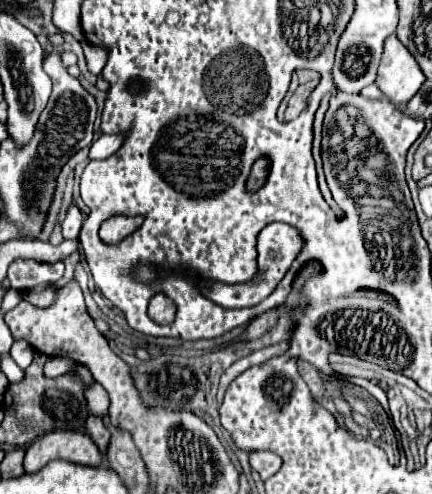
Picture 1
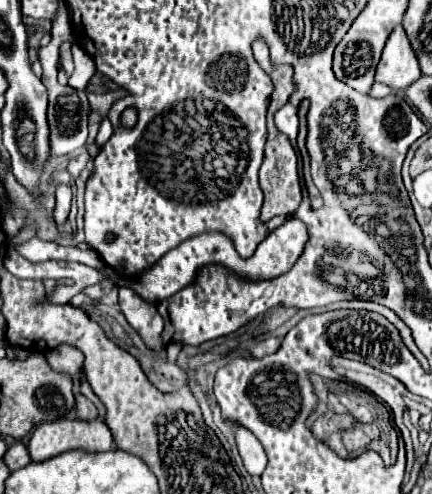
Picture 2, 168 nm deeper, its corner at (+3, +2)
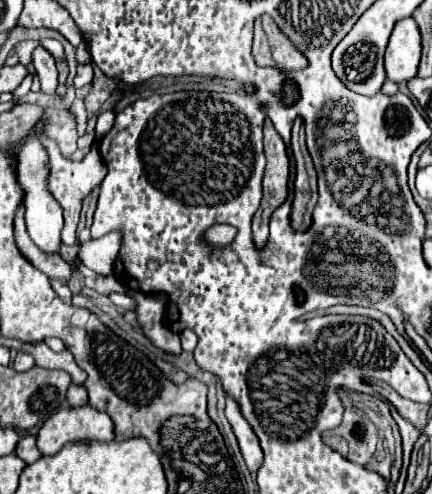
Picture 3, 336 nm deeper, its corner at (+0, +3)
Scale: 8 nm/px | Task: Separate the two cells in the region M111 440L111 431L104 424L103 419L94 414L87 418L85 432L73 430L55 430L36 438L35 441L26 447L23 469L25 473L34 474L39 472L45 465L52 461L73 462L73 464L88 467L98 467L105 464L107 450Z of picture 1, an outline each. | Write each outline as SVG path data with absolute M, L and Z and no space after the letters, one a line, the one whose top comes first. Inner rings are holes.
M90 414L87 418L85 432L89 433L89 437L95 442L95 445L97 445L97 448L99 448L103 455L103 459L105 460L107 458L107 450L111 440L111 431L108 430L108 426L104 424L103 419L94 416L94 414Z
M55 430L36 438L25 449L23 469L28 474L39 472L52 461L73 462L92 468L105 464L101 451L89 433L82 431Z

